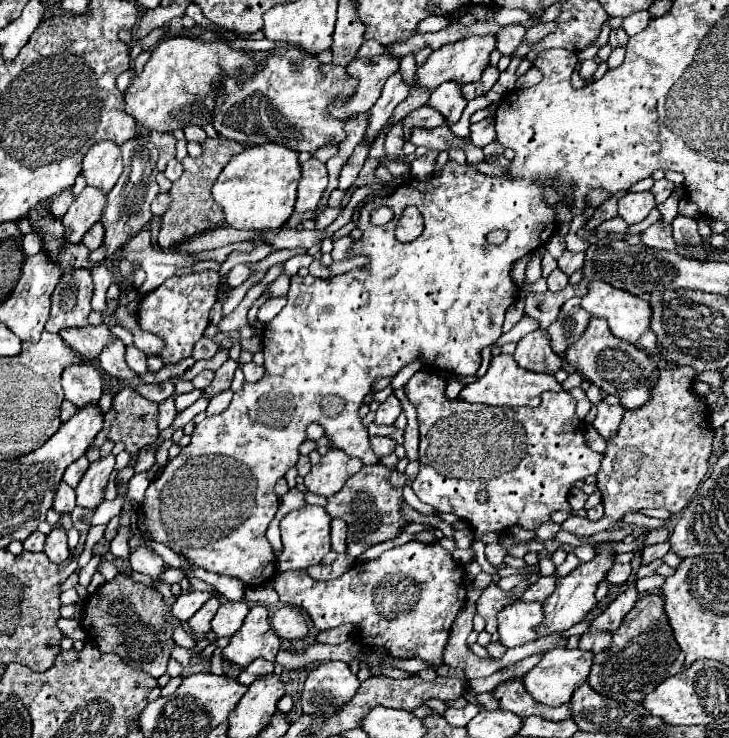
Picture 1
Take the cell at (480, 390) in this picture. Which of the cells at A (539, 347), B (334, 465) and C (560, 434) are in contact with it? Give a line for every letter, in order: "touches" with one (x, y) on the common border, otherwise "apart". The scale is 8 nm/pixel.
A: touches (530, 369)
B: apart
C: touches (510, 406)

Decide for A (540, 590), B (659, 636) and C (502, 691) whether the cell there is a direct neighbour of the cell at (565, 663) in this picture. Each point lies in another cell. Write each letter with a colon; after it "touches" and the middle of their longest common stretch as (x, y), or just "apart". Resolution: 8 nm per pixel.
A: apart
B: touches (590, 667)
C: touches (538, 701)

